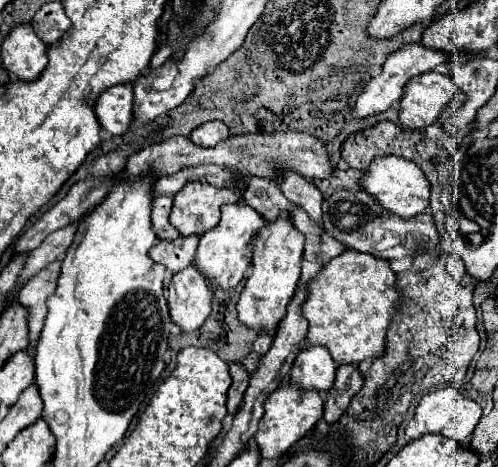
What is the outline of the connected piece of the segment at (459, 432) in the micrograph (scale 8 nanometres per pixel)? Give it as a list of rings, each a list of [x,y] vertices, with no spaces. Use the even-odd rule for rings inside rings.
[[[446,386],[446,388],[434,390],[434,392],[422,396],[422,400],[414,412],[414,418],[406,426],[406,436],[410,440],[416,440],[416,438],[432,432],[432,434],[444,434],[444,436],[456,440],[458,444],[466,444],[464,440],[468,434],[474,432],[476,424],[480,422],[480,416],[482,416],[482,408],[472,398],[464,396],[454,386]]]

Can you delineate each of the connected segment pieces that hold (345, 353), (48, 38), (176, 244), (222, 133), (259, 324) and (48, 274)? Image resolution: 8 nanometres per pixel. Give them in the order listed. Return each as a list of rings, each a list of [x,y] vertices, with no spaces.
[[[346,250],[334,260],[330,260],[310,282],[308,282],[308,296],[302,304],[302,316],[308,320],[308,336],[304,348],[310,346],[326,346],[332,354],[336,364],[360,364],[366,358],[378,358],[384,354],[386,342],[386,328],[394,314],[398,292],[394,290],[394,272],[386,260],[374,258],[364,252]]]
[[[52,2],[52,4],[44,4],[32,18],[32,28],[36,32],[36,36],[46,44],[54,44],[58,38],[62,38],[62,34],[70,28],[70,20],[64,14],[62,2]]]
[[[180,236],[176,240],[160,240],[150,248],[150,258],[166,266],[168,272],[176,274],[182,268],[190,266],[198,246],[198,236]]]
[[[214,120],[214,122],[206,122],[198,128],[192,130],[190,134],[190,140],[200,146],[200,148],[212,148],[216,146],[218,142],[222,140],[228,140],[230,138],[230,132],[228,132],[228,126],[222,122],[222,120]]]
[[[288,212],[278,216],[278,220],[274,222],[266,222],[256,232],[252,240],[252,272],[236,304],[238,318],[246,326],[256,330],[270,330],[270,334],[276,332],[276,326],[286,316],[286,306],[298,288],[302,246],[304,246],[302,232],[292,224]]]
[[[52,262],[42,272],[38,272],[38,276],[28,280],[26,286],[18,294],[18,304],[22,304],[28,310],[28,340],[30,340],[30,344],[28,344],[26,352],[30,356],[34,356],[34,352],[36,352],[36,342],[38,342],[38,336],[42,332],[44,318],[48,312],[46,298],[56,290],[58,274],[60,274],[60,262]]]

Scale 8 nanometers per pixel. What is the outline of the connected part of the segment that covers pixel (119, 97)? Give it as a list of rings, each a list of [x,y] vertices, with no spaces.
[[[120,84],[104,90],[94,102],[94,114],[100,122],[100,128],[120,136],[132,124],[132,106],[134,106],[132,84]]]

